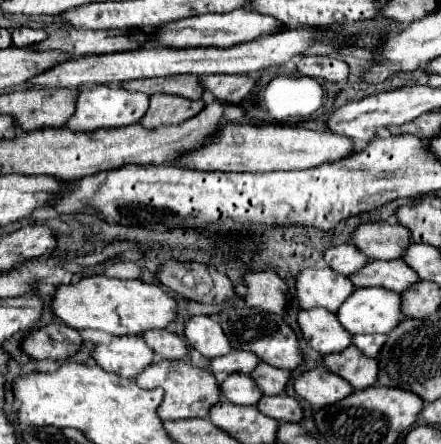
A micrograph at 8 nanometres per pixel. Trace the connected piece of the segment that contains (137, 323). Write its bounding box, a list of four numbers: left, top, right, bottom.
[52,275,176,335]

